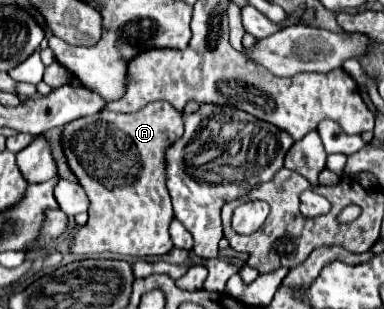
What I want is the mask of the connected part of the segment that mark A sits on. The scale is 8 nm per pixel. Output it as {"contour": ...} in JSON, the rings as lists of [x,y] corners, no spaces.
{"contour":[[[166,101],[148,103],[130,115],[104,109],[64,125],[62,149],[66,163],[90,199],[90,219],[74,233],[68,253],[112,251],[132,257],[154,257],[172,249],[168,225],[174,213],[164,185],[164,151],[180,131],[182,113],[176,113]]]}

